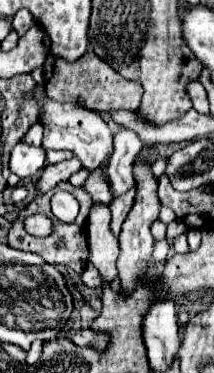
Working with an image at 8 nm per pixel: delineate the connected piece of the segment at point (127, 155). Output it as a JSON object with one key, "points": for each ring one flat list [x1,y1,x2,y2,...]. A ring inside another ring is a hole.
{"points":[[107,114,105,119,114,135,114,151,108,165,108,179,114,197,120,197,134,187,132,163,144,145,134,131,117,125]]}

